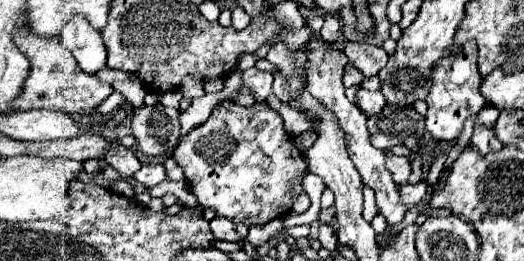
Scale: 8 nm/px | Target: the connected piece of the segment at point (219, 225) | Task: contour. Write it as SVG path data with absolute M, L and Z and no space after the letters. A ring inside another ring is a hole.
M215 217L213 221L209 221L211 225L211 233L215 239L223 239L223 241L245 241L243 237L239 237L235 231L233 231L233 223L229 219L221 219L221 217Z

